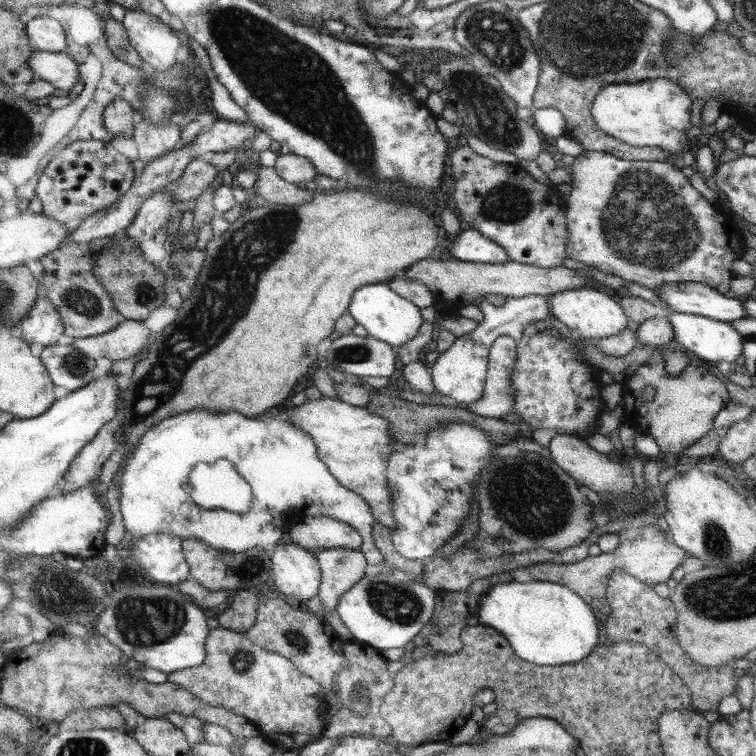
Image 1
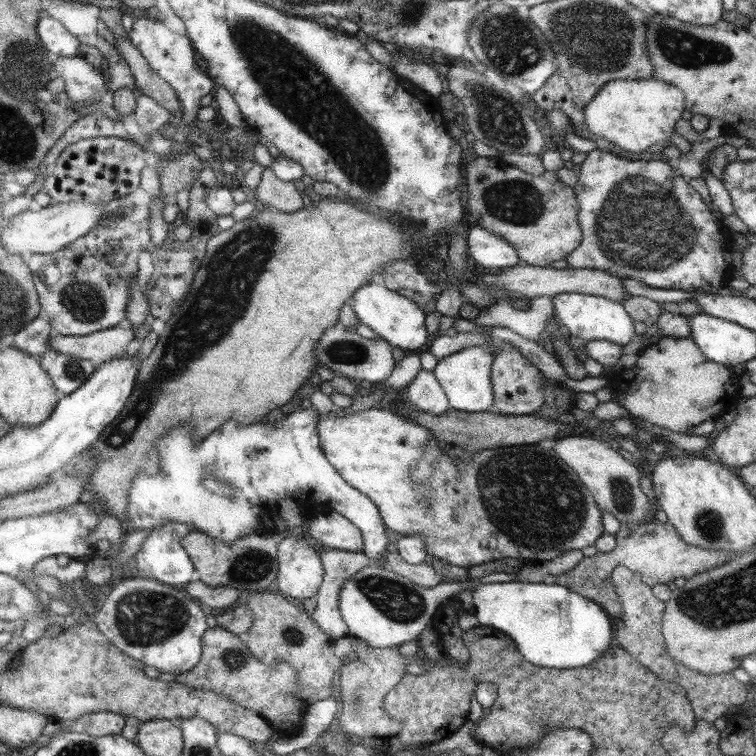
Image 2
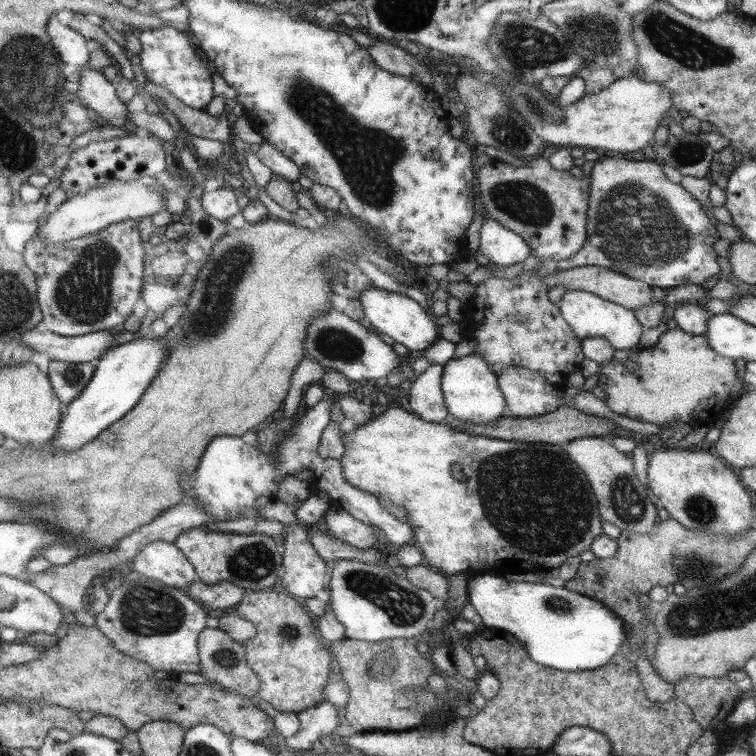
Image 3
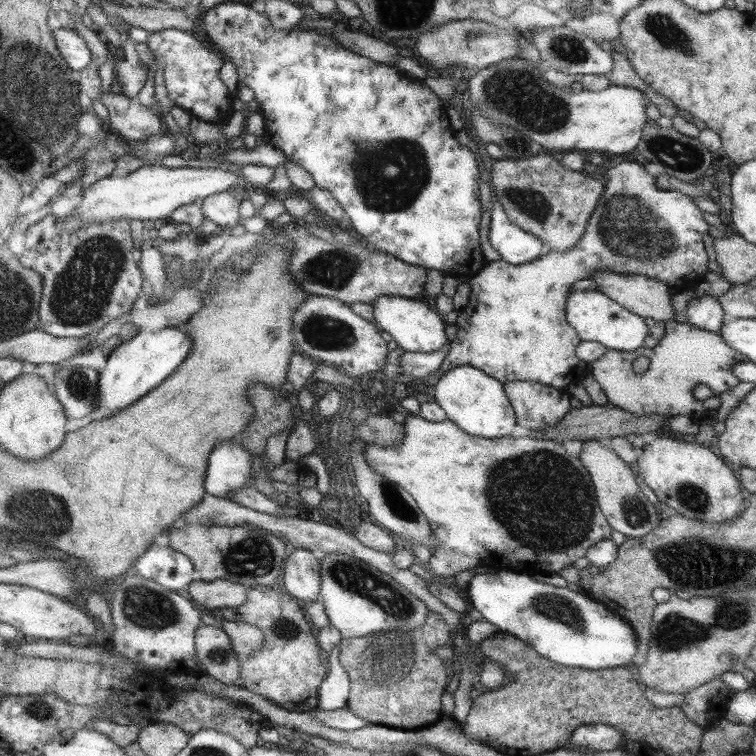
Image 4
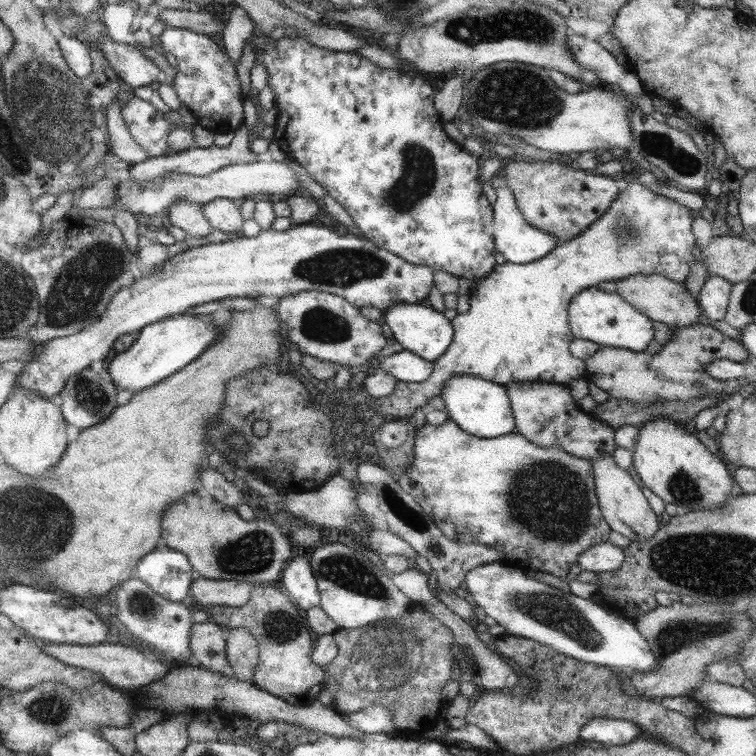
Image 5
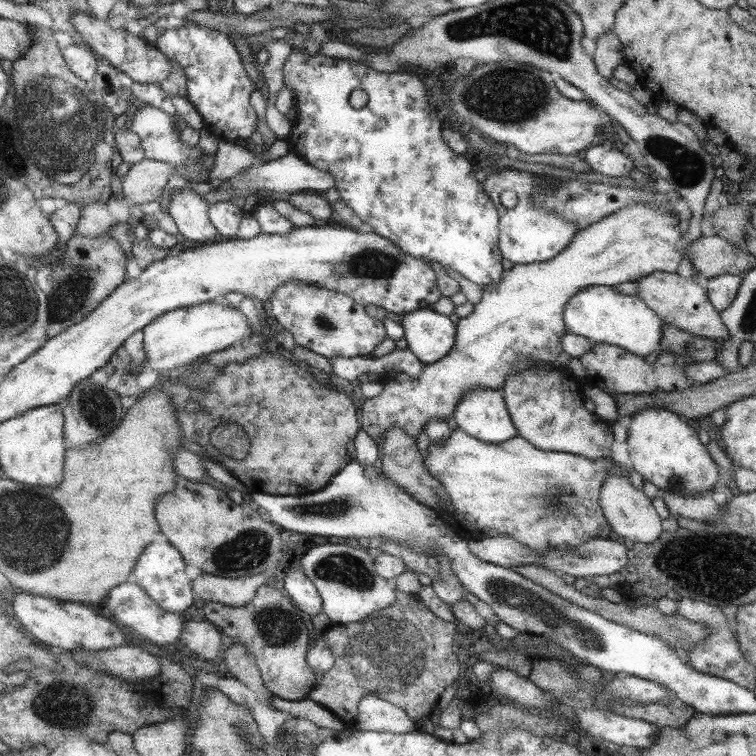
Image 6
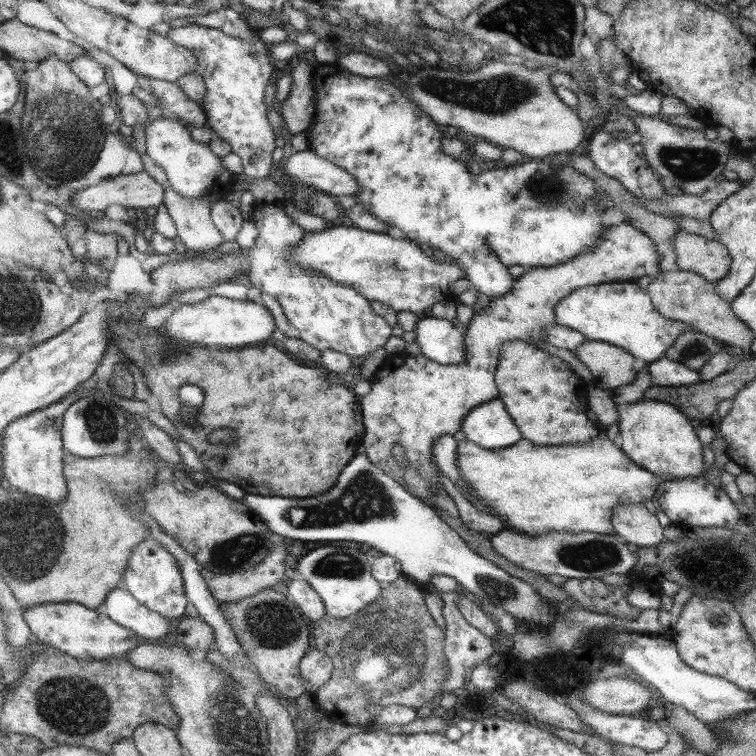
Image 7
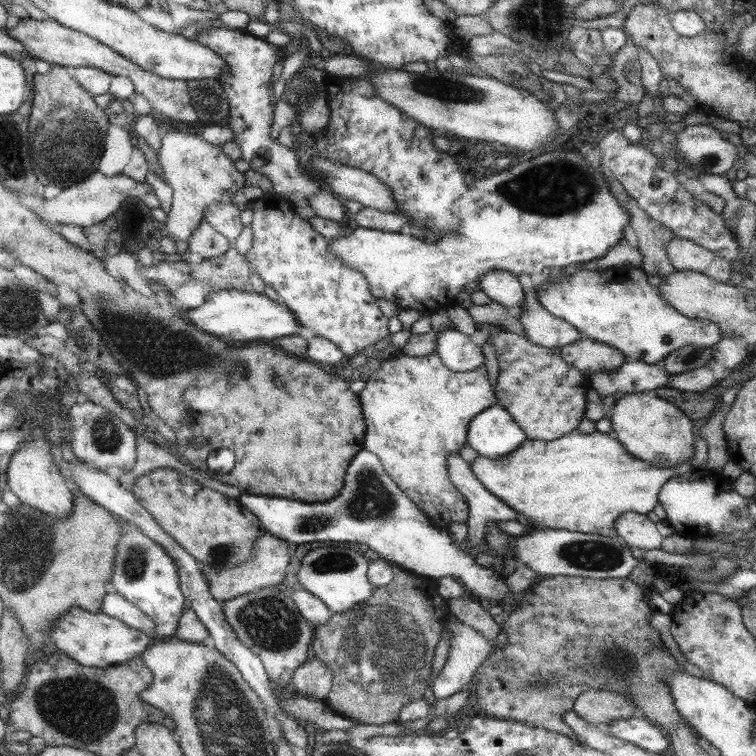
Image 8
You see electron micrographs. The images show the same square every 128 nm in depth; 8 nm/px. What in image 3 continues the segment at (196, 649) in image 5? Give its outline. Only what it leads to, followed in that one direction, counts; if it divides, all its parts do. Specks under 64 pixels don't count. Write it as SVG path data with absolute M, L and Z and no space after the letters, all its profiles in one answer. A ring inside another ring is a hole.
M207 628L198 635L198 674L209 681L223 687L235 695L258 696L259 679L255 671L250 669L246 662L246 652L243 643L235 642L225 631L215 628Z

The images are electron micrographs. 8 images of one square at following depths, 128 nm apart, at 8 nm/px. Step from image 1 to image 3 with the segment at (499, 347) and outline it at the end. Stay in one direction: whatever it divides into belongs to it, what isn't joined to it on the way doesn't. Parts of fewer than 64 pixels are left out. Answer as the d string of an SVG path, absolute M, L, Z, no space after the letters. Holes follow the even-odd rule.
M506 366L497 374L497 385L506 401L507 418L536 417L561 405L554 385L537 371Z

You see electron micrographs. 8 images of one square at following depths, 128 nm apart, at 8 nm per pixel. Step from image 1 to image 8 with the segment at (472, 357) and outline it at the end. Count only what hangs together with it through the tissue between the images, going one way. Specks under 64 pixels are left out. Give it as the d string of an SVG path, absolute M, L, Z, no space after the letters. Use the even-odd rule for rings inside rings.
M499 404L486 407L471 418L466 442L478 455L501 458L518 448L526 433L514 422L510 413Z

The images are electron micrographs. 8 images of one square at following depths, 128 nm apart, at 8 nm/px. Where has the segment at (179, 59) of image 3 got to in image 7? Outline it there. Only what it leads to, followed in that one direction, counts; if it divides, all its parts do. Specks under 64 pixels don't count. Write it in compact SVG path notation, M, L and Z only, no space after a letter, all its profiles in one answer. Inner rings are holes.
M190 25L172 28L164 35L175 46L190 50L196 58L194 72L204 82L202 110L206 115L206 124L225 140L231 151L239 156L245 179L252 181L269 176L271 168L271 150L273 150L273 132L265 118L263 106L263 88L267 78L272 76L271 64L260 40L244 42L231 35L223 34L219 29L207 26Z

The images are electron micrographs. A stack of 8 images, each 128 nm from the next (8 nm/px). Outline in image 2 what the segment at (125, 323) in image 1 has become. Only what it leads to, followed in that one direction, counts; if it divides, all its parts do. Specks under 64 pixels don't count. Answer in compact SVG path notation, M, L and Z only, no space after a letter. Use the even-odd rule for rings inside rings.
M134 326L111 327L87 334L85 337L53 334L50 337L49 346L53 350L70 354L81 360L103 363L125 356L132 350L128 344L136 337L135 328Z

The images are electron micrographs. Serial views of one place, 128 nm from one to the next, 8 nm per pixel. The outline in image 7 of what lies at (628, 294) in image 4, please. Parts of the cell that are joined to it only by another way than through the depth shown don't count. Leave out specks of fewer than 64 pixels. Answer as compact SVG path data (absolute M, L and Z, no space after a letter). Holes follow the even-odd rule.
M690 271L658 272L651 278L646 293L663 318L684 322L705 336L743 350L748 350L754 339L746 324L732 313L729 301L718 297L715 284L706 282L701 275Z

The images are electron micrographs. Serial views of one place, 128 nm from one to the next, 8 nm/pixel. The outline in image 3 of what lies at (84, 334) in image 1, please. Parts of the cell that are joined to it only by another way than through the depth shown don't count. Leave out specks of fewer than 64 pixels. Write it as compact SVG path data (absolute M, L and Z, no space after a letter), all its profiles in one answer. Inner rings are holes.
M137 220L108 224L99 232L55 244L30 239L22 259L35 277L46 330L57 336L77 337L110 330L124 322L140 297L143 246Z

